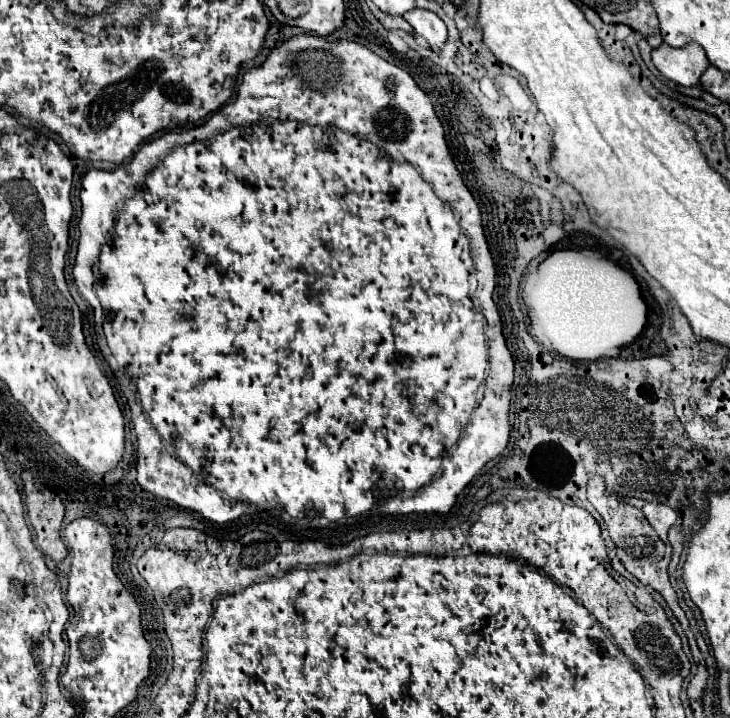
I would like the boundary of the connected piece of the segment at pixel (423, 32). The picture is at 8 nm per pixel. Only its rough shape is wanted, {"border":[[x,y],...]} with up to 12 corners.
{"border":[[422,8],[406,12],[404,18],[416,34],[442,48],[448,28],[434,12]]}

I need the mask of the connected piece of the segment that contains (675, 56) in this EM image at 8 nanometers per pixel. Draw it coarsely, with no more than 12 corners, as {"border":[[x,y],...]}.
{"border":[[662,44],[652,62],[680,86],[700,86],[710,66],[698,44]]}

